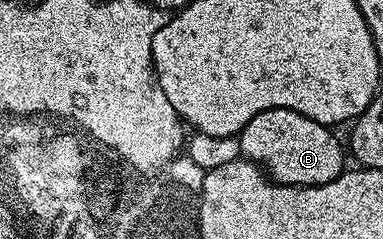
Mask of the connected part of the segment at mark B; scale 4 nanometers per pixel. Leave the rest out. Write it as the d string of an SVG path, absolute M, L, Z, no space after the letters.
M282 108L263 110L263 114L255 114L255 118L251 118L251 122L247 122L247 126L243 126L243 130L239 134L240 155L250 164L256 164L274 184L293 184L295 187L326 184L341 175L346 167L345 156L347 160L346 149L343 147L342 141L341 144L337 141L337 136L333 132L336 131L332 127L315 122L295 110L283 110Z

